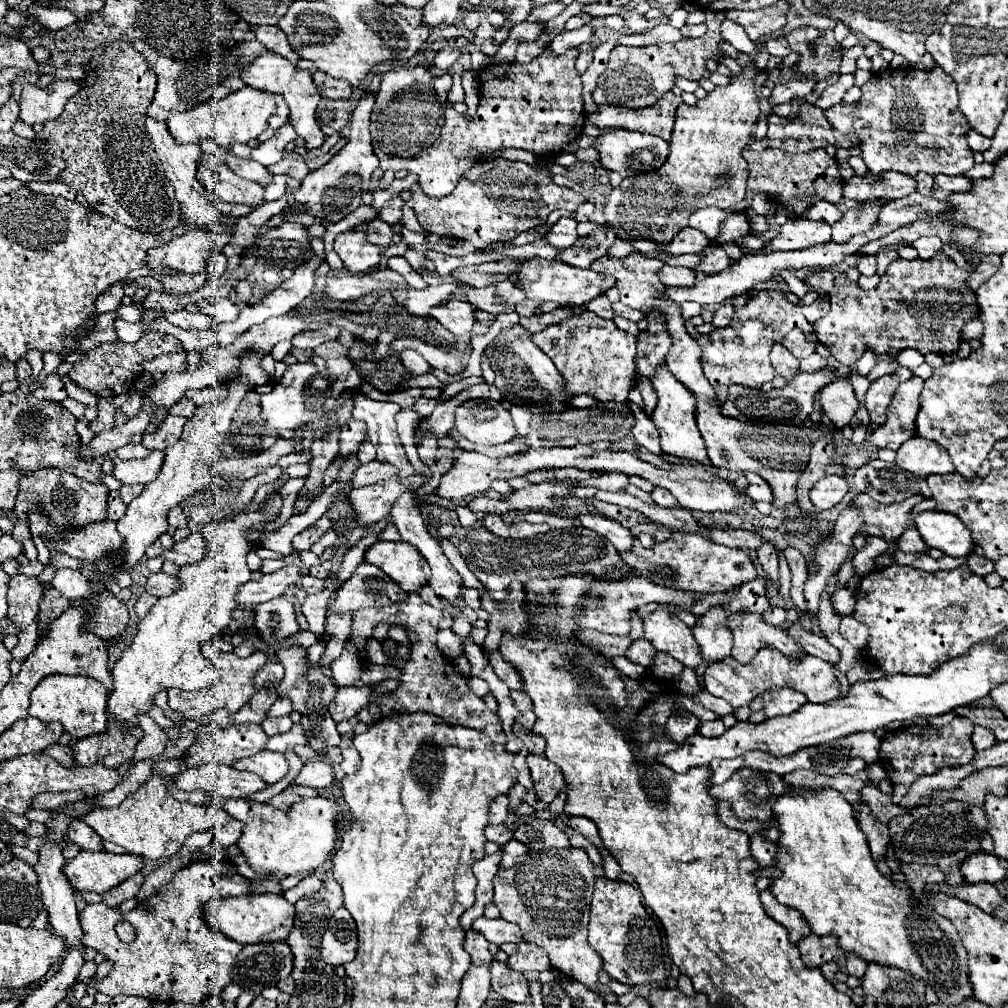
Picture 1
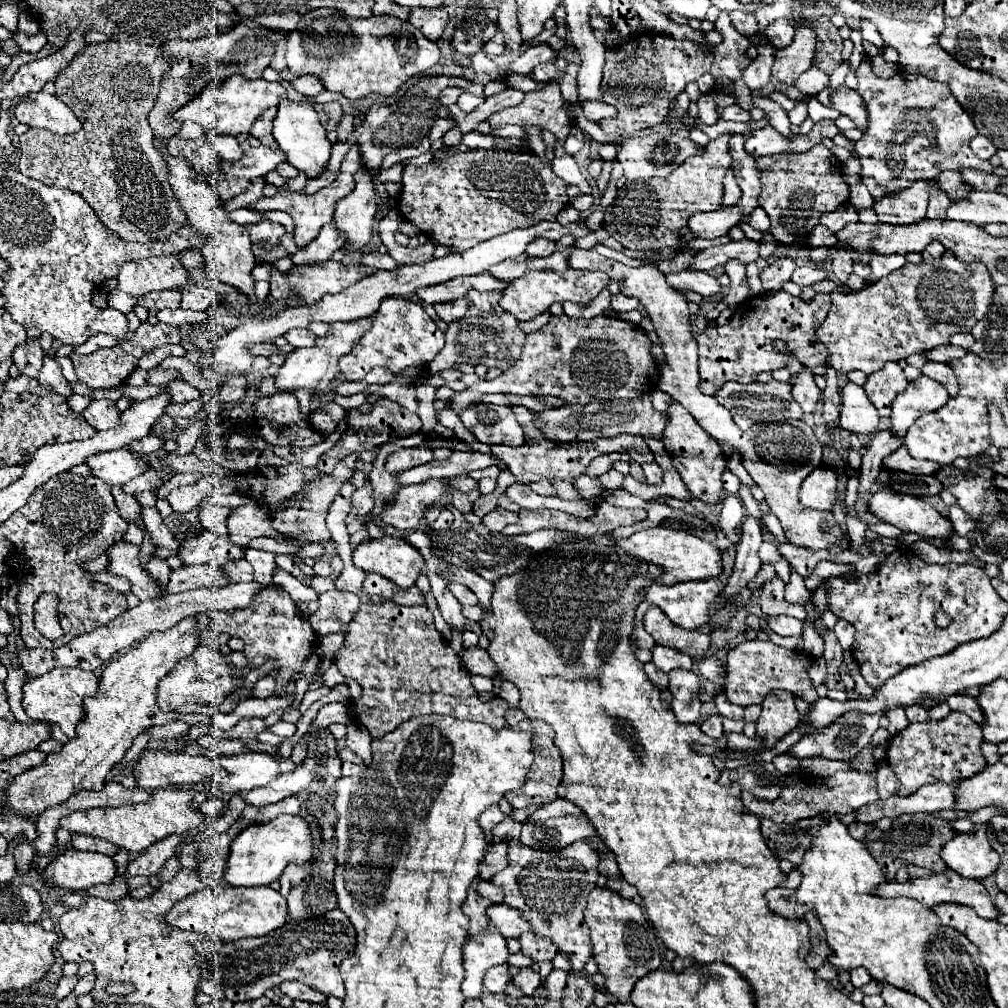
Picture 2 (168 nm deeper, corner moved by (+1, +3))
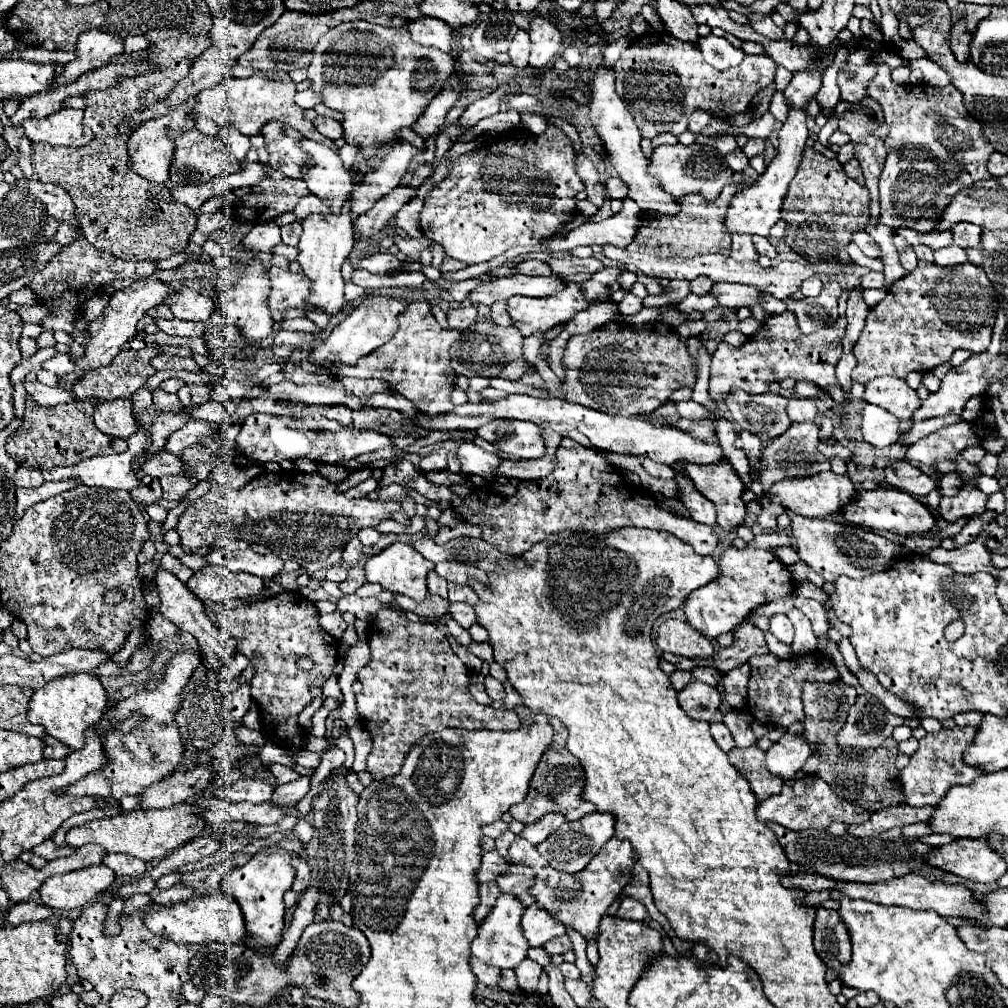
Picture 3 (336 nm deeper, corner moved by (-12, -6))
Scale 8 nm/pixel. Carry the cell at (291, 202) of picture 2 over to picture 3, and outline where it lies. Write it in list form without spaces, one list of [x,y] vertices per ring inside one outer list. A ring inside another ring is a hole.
[[[345,210],[340,215],[309,215],[301,223],[303,233],[301,233],[301,241],[297,245],[297,249],[299,249],[297,261],[301,263],[303,275],[311,281],[311,293],[307,297],[307,303],[313,305],[315,311],[319,311],[319,313],[337,315],[345,305],[345,297],[343,297],[343,285],[345,283],[341,277],[341,265],[349,257],[353,243],[355,243],[352,223],[350,215]]]

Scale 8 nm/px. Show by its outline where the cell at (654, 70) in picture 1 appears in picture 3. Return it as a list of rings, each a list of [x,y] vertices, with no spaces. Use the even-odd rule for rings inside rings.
[[[657,31],[647,35],[643,39],[643,45],[655,45],[655,41],[665,41],[665,47],[669,47],[669,51],[673,47],[673,61],[669,61],[667,69],[657,69],[655,65],[631,69],[631,61],[619,63],[619,67],[615,67],[617,93],[627,103],[627,109],[633,113],[643,139],[653,139],[659,133],[681,135],[683,131],[687,131],[687,121],[693,111],[705,111],[713,117],[725,119],[737,113],[745,113],[751,107],[753,97],[775,77],[777,65],[767,55],[747,55],[741,65],[717,71],[715,67],[705,63],[699,47],[695,49],[695,43],[669,37],[667,31]]]

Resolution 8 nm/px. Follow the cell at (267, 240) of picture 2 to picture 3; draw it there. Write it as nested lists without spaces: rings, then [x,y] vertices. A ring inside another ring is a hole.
[[[269,221],[267,225],[253,225],[251,231],[243,237],[241,241],[241,247],[243,249],[249,249],[253,253],[257,251],[265,251],[269,253],[273,245],[281,243],[281,237],[279,237],[279,227],[275,221]]]

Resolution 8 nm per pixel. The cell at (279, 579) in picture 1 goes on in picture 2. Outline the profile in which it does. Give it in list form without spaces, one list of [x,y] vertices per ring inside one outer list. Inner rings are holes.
[[[248,582],[248,584],[228,584],[222,588],[198,588],[198,590],[190,590],[190,592],[182,592],[182,594],[162,594],[158,598],[140,602],[138,606],[126,610],[122,616],[114,618],[110,624],[90,632],[90,634],[82,634],[74,640],[70,640],[70,644],[56,648],[56,650],[44,650],[44,648],[34,648],[34,650],[18,650],[16,656],[10,656],[6,650],[2,650],[2,662],[6,666],[16,666],[20,664],[28,674],[32,676],[42,676],[44,672],[50,672],[52,668],[58,666],[76,666],[82,670],[96,670],[100,668],[104,662],[108,662],[114,654],[118,654],[120,650],[132,646],[134,642],[140,642],[144,636],[148,636],[152,630],[168,630],[172,626],[176,626],[182,618],[186,616],[194,616],[200,612],[220,612],[220,610],[240,610],[252,604],[252,600],[258,596],[258,592],[262,592],[266,586],[258,584],[258,582]]]

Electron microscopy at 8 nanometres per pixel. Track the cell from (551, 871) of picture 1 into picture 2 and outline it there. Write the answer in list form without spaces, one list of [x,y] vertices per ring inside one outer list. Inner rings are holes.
[[[508,840],[508,868],[498,872],[490,882],[504,892],[504,904],[520,910],[522,918],[532,924],[532,932],[550,938],[558,952],[570,960],[574,972],[582,972],[588,958],[592,956],[592,946],[588,930],[584,924],[584,910],[590,890],[598,880],[598,854],[586,842],[574,842],[562,850],[542,852],[520,844],[518,840]]]

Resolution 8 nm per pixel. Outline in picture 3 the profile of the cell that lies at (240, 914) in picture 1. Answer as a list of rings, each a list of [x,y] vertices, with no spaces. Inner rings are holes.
[[[217,893],[215,897],[191,897],[187,901],[179,901],[173,905],[159,905],[155,909],[149,909],[143,913],[143,923],[147,929],[155,935],[167,937],[175,943],[241,943],[245,941],[245,925],[243,925],[243,913],[231,897]]]

